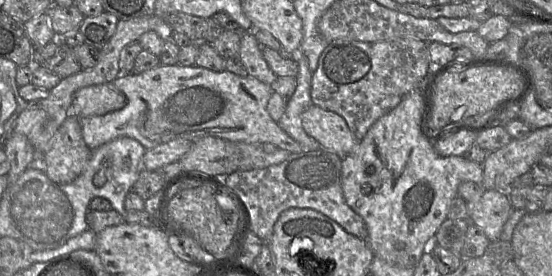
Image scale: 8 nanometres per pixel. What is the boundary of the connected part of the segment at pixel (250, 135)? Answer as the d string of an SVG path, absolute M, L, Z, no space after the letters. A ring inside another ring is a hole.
M159 64L139 74L121 73L112 84L125 95L126 106L104 115L80 118L82 137L91 150L119 137L133 138L148 150L175 139L196 141L213 136L232 142L270 143L290 153L302 152L299 142L289 136L267 111L273 93L270 85L250 75L241 77L227 70L214 72L198 66Z

